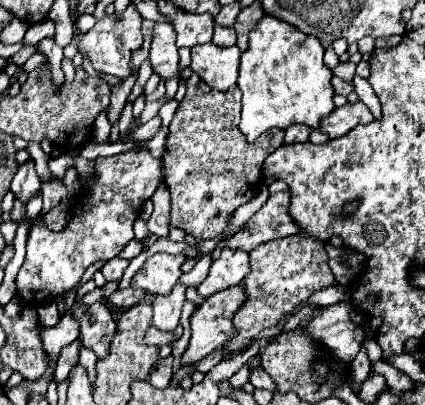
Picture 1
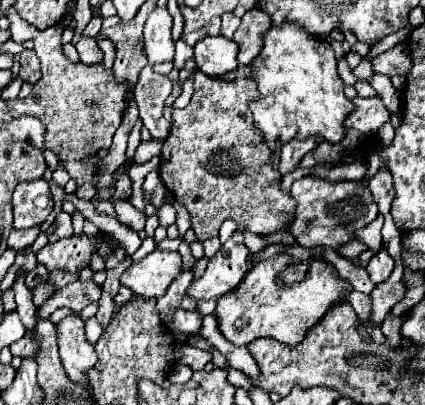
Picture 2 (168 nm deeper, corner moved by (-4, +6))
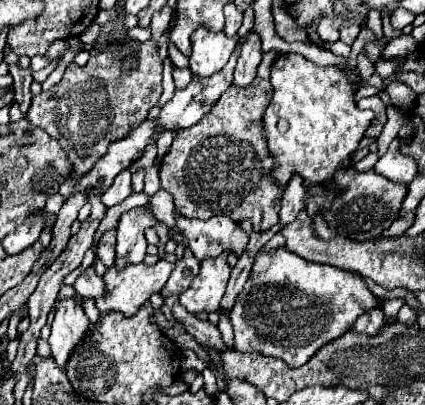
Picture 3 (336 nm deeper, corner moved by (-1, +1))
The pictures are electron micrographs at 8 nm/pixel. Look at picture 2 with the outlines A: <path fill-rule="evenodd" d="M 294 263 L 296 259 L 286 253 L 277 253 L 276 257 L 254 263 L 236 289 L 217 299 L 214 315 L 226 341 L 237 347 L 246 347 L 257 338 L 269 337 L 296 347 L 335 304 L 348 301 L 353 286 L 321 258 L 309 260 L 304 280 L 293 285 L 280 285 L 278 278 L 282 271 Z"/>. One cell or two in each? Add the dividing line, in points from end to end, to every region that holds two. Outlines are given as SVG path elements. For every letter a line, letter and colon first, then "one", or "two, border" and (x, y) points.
A: one

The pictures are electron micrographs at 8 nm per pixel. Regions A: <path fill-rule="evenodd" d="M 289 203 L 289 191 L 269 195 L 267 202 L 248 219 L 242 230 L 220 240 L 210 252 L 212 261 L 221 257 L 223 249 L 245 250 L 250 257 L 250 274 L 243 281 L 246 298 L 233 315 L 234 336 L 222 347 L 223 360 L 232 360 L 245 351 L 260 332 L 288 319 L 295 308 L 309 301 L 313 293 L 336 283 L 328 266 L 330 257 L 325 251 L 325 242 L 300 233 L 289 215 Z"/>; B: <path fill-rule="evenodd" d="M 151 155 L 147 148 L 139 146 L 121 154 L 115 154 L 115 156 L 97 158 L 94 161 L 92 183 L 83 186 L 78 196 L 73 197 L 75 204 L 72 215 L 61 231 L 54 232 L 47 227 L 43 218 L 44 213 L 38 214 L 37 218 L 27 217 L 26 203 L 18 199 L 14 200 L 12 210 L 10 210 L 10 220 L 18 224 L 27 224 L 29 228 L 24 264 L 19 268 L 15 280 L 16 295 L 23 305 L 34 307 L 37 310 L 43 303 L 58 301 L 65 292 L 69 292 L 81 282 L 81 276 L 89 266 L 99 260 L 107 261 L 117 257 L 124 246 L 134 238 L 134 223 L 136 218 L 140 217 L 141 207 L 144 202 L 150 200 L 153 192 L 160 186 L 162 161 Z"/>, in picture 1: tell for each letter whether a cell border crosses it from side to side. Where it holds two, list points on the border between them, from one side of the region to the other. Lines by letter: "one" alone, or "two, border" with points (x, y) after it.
A: two, border (299, 233), (269, 239), (266, 242), (259, 243), (247, 252)
B: one

